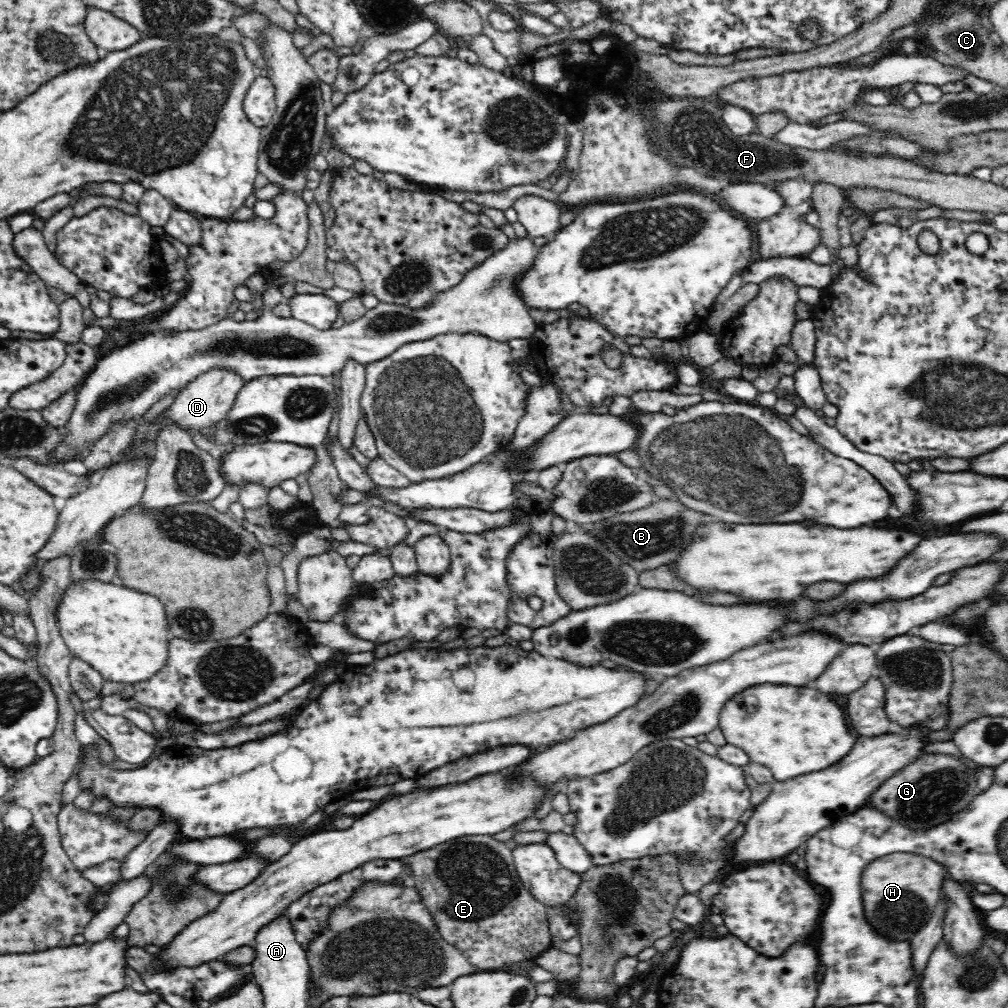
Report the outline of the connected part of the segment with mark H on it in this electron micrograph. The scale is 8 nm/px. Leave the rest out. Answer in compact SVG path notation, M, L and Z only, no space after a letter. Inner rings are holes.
M892 854L874 860L874 864L862 872L862 892L872 892L862 894L866 922L879 938L909 942L930 920L934 907L941 900L941 882L946 876L942 866L918 854Z

